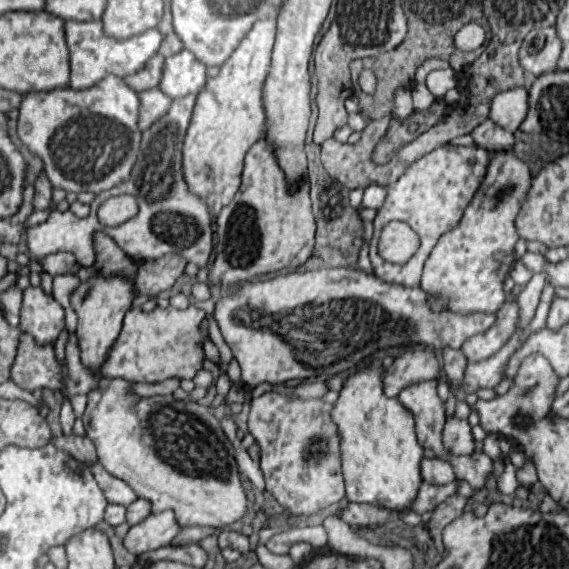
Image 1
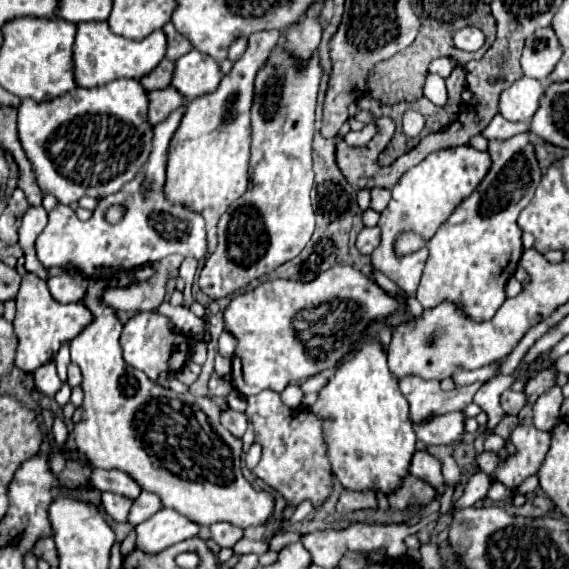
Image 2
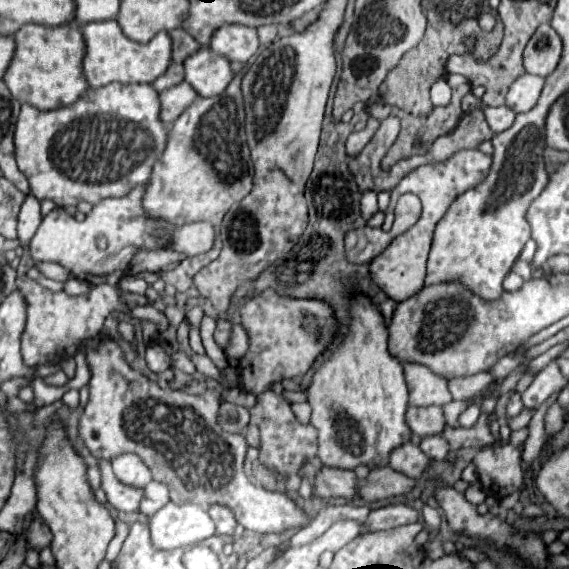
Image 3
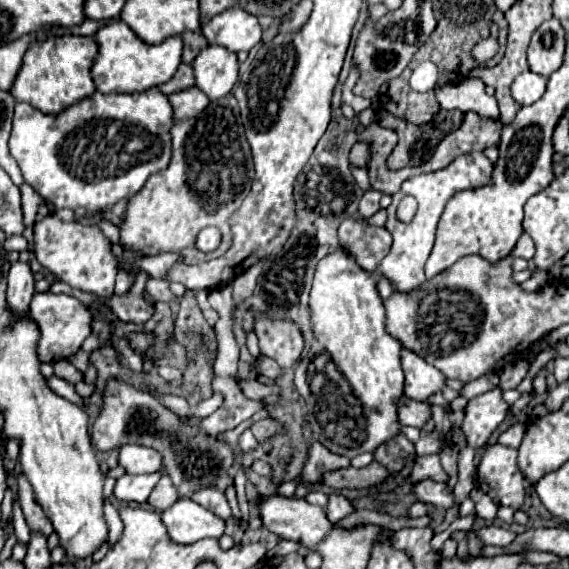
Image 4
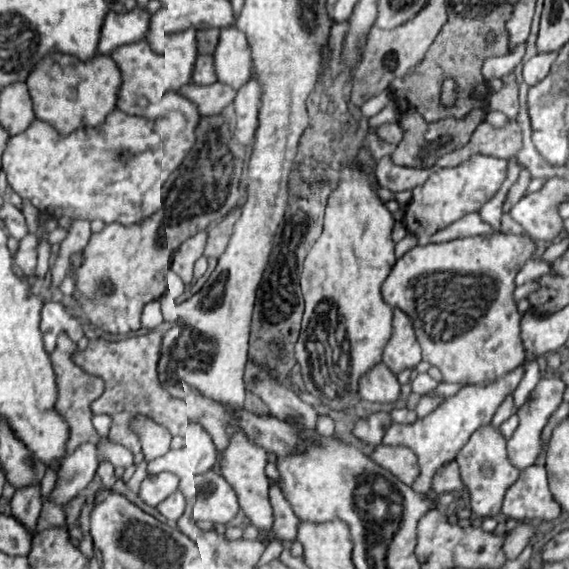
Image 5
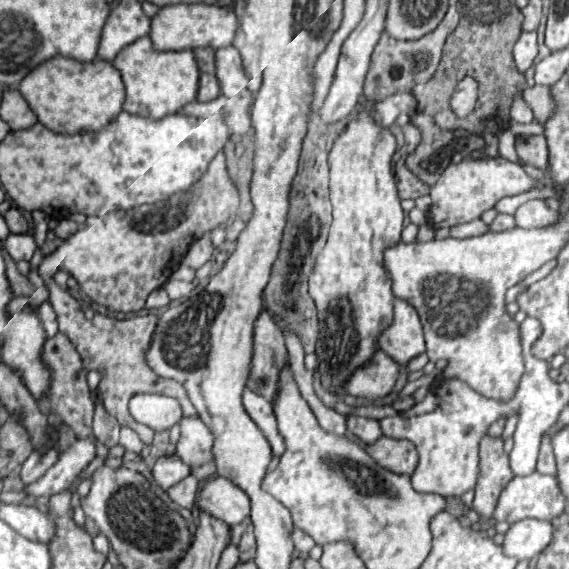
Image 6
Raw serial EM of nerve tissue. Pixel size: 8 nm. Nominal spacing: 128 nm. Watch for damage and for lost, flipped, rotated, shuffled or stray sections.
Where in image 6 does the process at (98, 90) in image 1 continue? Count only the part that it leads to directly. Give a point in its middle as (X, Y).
(132, 166)

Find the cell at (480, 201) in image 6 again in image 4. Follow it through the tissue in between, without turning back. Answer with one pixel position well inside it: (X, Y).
(404, 267)

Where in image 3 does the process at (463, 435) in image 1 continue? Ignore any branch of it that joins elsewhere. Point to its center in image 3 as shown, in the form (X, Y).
(424, 421)

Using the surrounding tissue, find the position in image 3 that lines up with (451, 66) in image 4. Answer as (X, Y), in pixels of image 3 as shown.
(451, 66)

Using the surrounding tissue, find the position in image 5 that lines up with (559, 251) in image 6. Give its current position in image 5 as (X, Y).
(553, 248)

